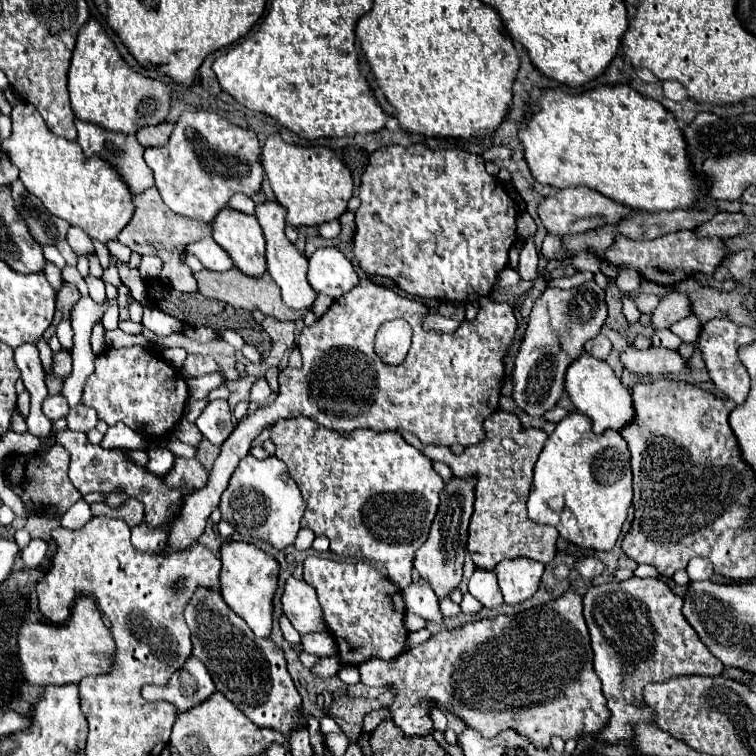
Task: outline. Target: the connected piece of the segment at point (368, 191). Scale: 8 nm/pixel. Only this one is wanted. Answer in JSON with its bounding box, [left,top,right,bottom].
[353,144,517,302]

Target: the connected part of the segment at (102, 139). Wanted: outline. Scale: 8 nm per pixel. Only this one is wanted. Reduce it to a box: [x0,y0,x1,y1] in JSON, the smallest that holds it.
[75,120,155,196]

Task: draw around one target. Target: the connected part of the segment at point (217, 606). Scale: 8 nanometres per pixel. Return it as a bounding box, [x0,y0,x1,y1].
[183,586,307,734]

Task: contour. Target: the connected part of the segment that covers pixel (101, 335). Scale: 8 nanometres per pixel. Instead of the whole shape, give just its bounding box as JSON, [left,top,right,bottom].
[91,320,105,356]

